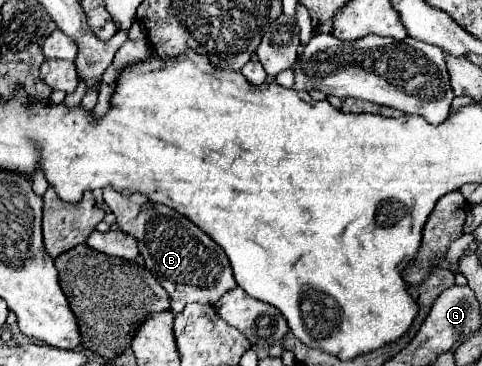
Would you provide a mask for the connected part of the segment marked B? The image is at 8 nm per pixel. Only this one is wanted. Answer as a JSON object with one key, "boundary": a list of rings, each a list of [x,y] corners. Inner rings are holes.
{"boundary":[[[104,187],[102,191],[108,209],[116,215],[118,227],[138,239],[146,269],[160,281],[162,287],[166,287],[174,313],[180,313],[186,303],[194,301],[214,305],[226,291],[236,287],[232,267],[224,251],[190,219],[166,205],[150,203],[146,195],[122,195],[120,191],[114,191],[114,187]]]}

